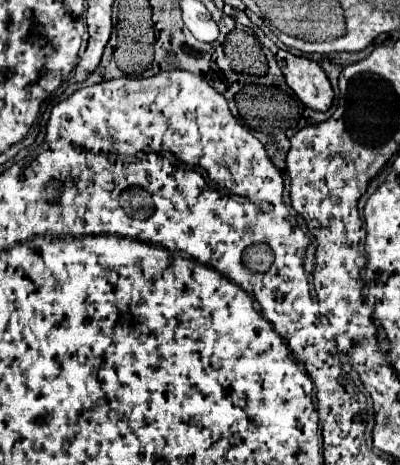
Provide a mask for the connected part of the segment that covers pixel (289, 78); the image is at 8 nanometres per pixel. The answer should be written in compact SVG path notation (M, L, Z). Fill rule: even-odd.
M285 53L279 67L293 93L311 109L327 111L333 103L333 89L323 69L309 59Z

